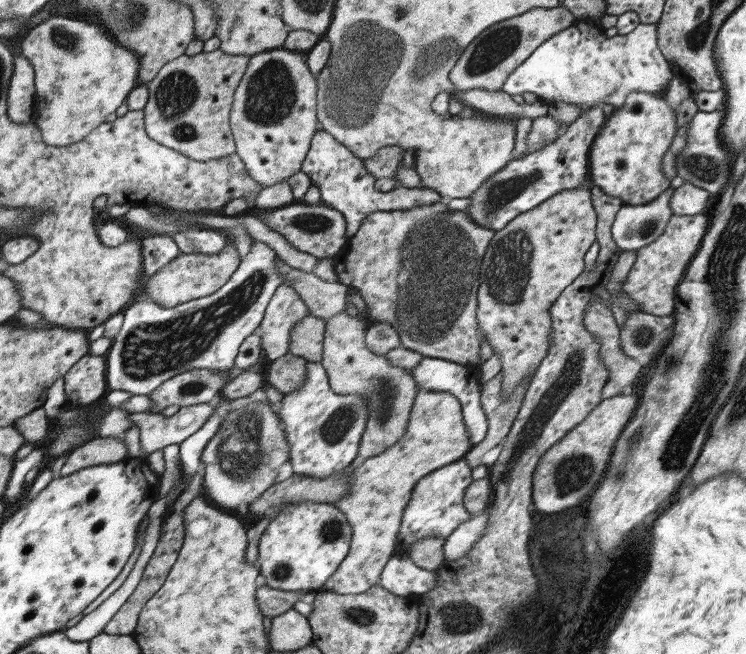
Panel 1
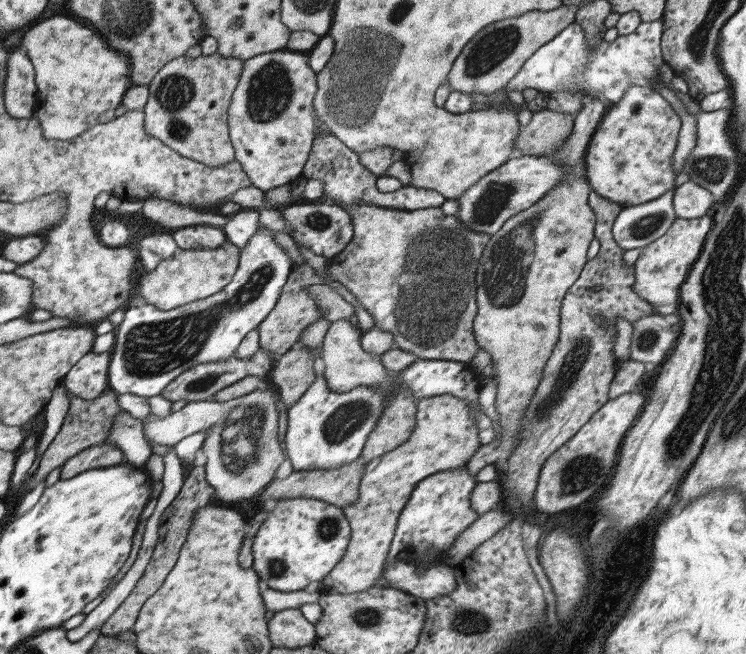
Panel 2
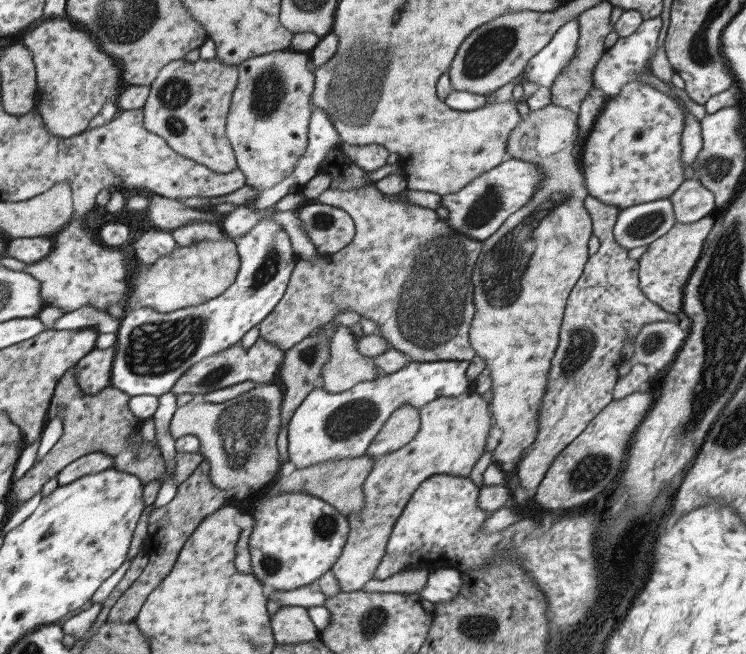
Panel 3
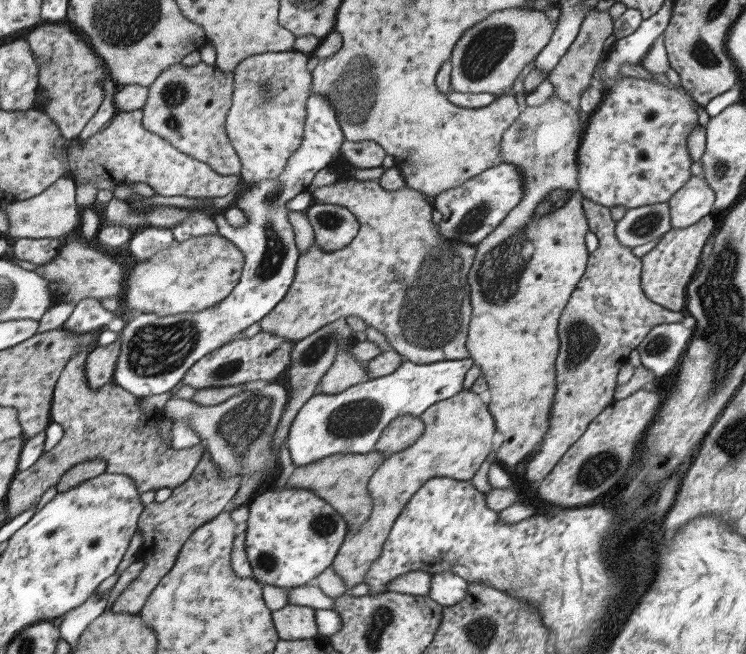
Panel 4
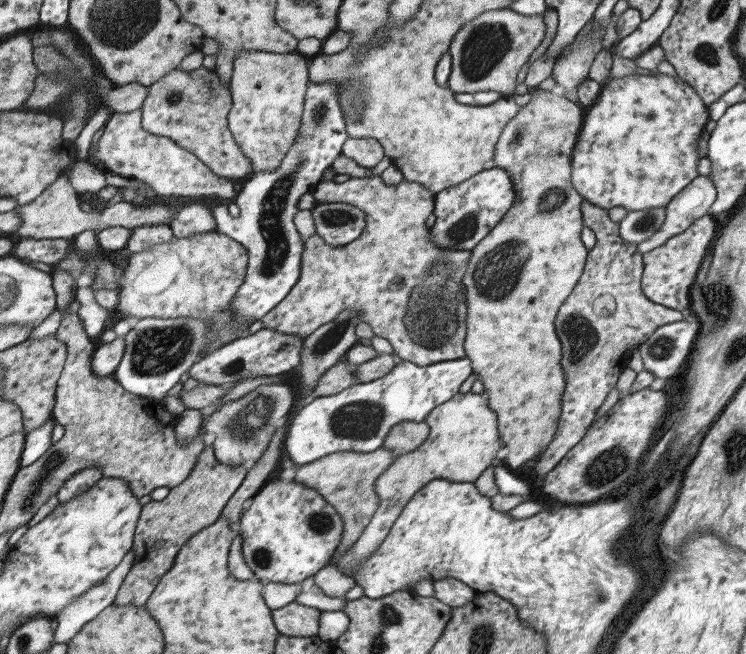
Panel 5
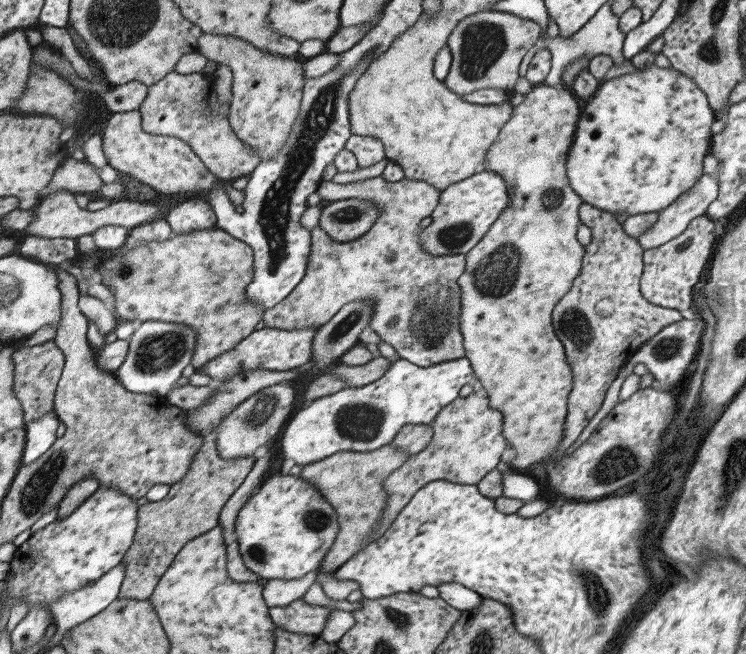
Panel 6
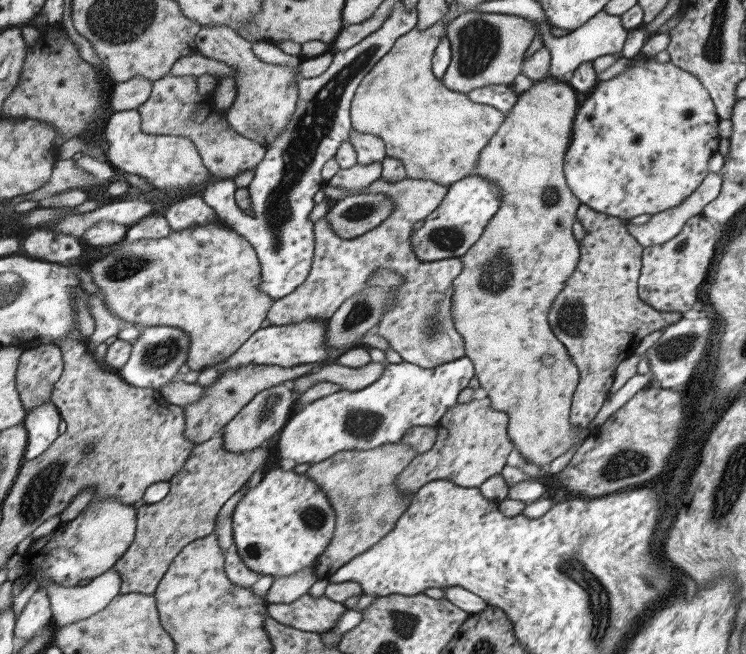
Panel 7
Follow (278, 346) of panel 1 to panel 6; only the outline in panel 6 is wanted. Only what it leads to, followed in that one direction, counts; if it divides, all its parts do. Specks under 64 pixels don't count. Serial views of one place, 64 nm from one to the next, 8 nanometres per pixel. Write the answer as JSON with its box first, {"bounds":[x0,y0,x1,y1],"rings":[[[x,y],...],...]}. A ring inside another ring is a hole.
{"bounds":[263,176,465,368],"rings":[[[383,176],[361,180],[355,184],[335,184],[329,180],[321,180],[317,194],[321,200],[339,202],[339,200],[371,200],[379,208],[379,216],[373,226],[357,240],[347,244],[331,242],[319,226],[311,230],[311,248],[307,256],[307,268],[301,282],[291,290],[291,294],[275,304],[269,310],[263,310],[265,328],[281,328],[281,330],[301,330],[301,328],[319,328],[327,324],[345,304],[351,300],[371,300],[373,302],[373,318],[369,328],[377,332],[377,336],[395,348],[399,360],[405,360],[419,368],[429,368],[433,364],[443,364],[447,360],[465,358],[463,350],[463,334],[459,330],[461,316],[461,298],[457,280],[465,272],[465,256],[431,256],[419,246],[419,222],[433,214],[441,192],[423,180],[399,180],[389,184]]]}

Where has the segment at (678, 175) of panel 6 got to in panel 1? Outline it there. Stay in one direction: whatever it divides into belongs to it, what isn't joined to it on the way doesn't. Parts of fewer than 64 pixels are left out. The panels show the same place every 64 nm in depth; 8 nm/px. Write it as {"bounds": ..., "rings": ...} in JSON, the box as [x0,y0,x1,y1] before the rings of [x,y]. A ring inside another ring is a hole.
{"bounds":[589,92,675,206],"rings":[[[631,92],[621,108],[603,124],[589,152],[589,186],[619,198],[625,206],[639,206],[655,200],[669,188],[661,174],[661,156],[675,134],[675,112],[665,104],[665,96]]]}

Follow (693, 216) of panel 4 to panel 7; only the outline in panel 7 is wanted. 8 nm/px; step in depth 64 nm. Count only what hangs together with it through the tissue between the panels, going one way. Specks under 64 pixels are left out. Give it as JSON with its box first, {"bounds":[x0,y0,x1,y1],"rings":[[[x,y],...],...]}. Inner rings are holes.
{"bounds":[625,172,723,248],"rings":[[[709,172],[703,178],[703,182],[675,208],[657,212],[643,226],[631,226],[629,222],[625,222],[625,232],[629,236],[633,236],[643,248],[649,248],[655,244],[665,244],[667,240],[675,238],[681,232],[681,226],[685,226],[685,222],[689,218],[699,216],[703,212],[703,208],[719,196],[721,182],[723,182],[721,172],[719,174]]]}

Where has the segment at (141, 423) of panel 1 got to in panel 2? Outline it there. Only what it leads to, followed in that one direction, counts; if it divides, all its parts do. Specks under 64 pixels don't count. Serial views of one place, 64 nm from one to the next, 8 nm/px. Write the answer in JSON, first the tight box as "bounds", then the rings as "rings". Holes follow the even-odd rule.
{"bounds":[141,386,285,504],"rings":[[[263,386],[259,390],[249,392],[247,396],[235,398],[235,400],[227,400],[223,404],[215,402],[215,400],[207,400],[207,402],[189,402],[185,404],[181,410],[169,414],[167,418],[159,418],[155,414],[147,414],[141,422],[143,422],[143,436],[145,440],[151,444],[159,444],[159,446],[175,446],[177,442],[181,442],[187,436],[193,436],[197,432],[209,432],[207,438],[203,440],[203,456],[205,456],[205,480],[207,484],[213,488],[215,492],[215,500],[221,504],[233,504],[233,502],[245,502],[245,500],[255,500],[255,496],[259,496],[259,492],[263,488],[267,488],[275,478],[275,470],[277,466],[285,460],[283,450],[277,442],[277,410],[273,406],[275,402],[275,388],[271,386]]]}

